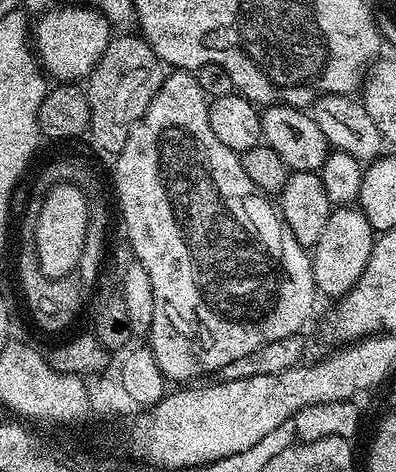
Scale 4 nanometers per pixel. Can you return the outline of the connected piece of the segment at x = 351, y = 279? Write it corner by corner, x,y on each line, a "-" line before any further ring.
337,206
330,211
327,226
323,226
323,234
319,234
319,242
311,249
313,261
313,281
322,297
346,296
363,278
363,270
367,270
367,262
371,258
371,250
375,233
371,222
361,213
357,206

